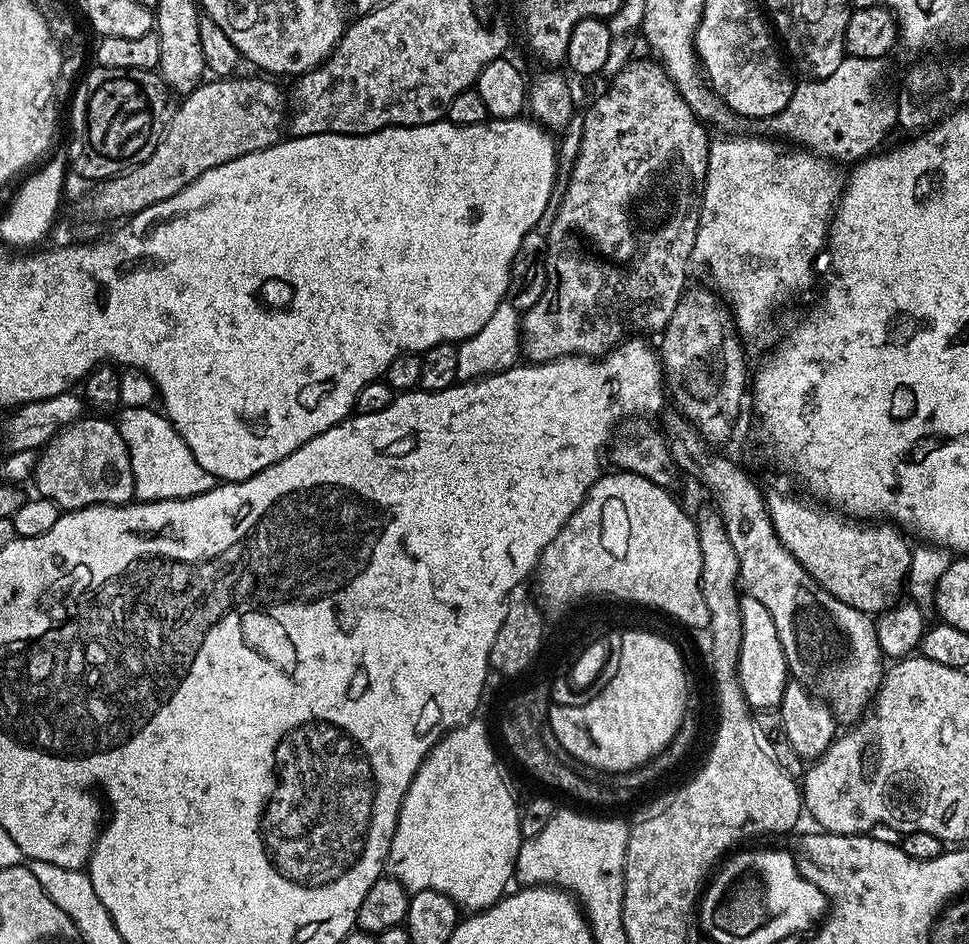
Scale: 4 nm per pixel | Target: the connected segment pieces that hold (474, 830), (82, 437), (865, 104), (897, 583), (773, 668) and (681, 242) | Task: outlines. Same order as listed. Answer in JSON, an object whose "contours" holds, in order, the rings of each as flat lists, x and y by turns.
{"contours":[[[473,718,465,722,460,728,453,728,445,731,430,750,430,754,422,762,418,774,414,774,414,782,410,782,410,790,406,790,406,798,402,798,402,806,398,814,398,822,394,830,394,838,390,842,388,851,387,867,390,869,391,879,401,883,412,892,422,890,438,890,442,894,449,896,457,908,467,910,469,913,483,912,490,905,495,904,501,896,505,895,508,879,514,877,518,872,518,861,522,856,522,837,520,834,520,808,516,800,512,797,512,792,508,789,508,784,504,781,504,772,500,769,500,764,496,761,496,756,492,753,492,744,488,741,488,728,480,721,480,718]],[[90,416,75,420,39,449,34,485,43,499,54,501,61,510,95,504,126,504,136,494,130,454,126,442,122,442,119,427,108,421,111,419]],[[847,55,825,79,799,81,793,87,786,109,768,118,767,131,825,158,840,158,850,164,865,159,882,146,880,144,897,125,896,108,881,110,876,100,875,90,884,72,883,64,881,59]],[[769,491,766,496,768,516,772,519,772,525,782,546,786,546,786,550,794,554,794,558,804,567,806,574,814,578,819,588,834,594,838,602,846,602,846,606,854,606,854,610,879,614,901,603,908,579,908,560,912,556,910,544,904,541,905,533,888,522,867,524,852,518,845,519,839,511,821,506,811,499,808,500,803,500,800,496,791,496,788,492]],[[744,596,740,601,742,614,742,646,738,654,736,673,742,686,742,694,748,707,753,710,779,709,780,699,790,683,790,673,786,654,782,650,782,642,778,640,778,629,774,626,774,618,770,618,770,610,758,602,758,598]],[[655,59,650,60,632,60,612,81,608,84,608,89,597,98,592,104,592,109,584,116,584,129,580,132,580,149,576,152,576,161,572,164,572,173,568,176,568,185,564,188,564,197,560,200,560,209,551,217,552,225,546,228,546,239,548,241,548,281,546,282,546,290,542,294,542,298,538,298,538,302,534,306,530,306,528,312,522,316,522,352,529,361,543,362,546,360,561,360,564,356,591,356,599,358,605,352,612,351,618,344,623,344,633,334,648,334,644,332,656,332,655,334,663,333,664,327,670,322,670,318,674,314,674,310,678,306,678,302,684,297,688,280,688,268,690,269,690,261,692,259,692,247,696,241,696,231,698,230,698,222,700,221,700,193,704,183,704,175,706,174,706,166,708,165,708,145,710,143,709,129,705,122,696,116,694,110,686,104,685,98,678,92,674,86,674,82,666,74,663,65]]]}

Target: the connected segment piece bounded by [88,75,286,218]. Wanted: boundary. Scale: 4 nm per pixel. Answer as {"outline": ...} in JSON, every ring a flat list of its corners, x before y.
{"outline":[[244,76,241,80,208,78,187,93,181,99,184,101,175,105,180,115,169,115,168,126,150,158,110,180,99,181,88,200,89,210,96,216,130,217,146,210,146,206,154,206,154,202,178,194,194,178,222,166,222,162,279,144,280,131,286,128,285,93,280,93,275,79,256,76]]}

